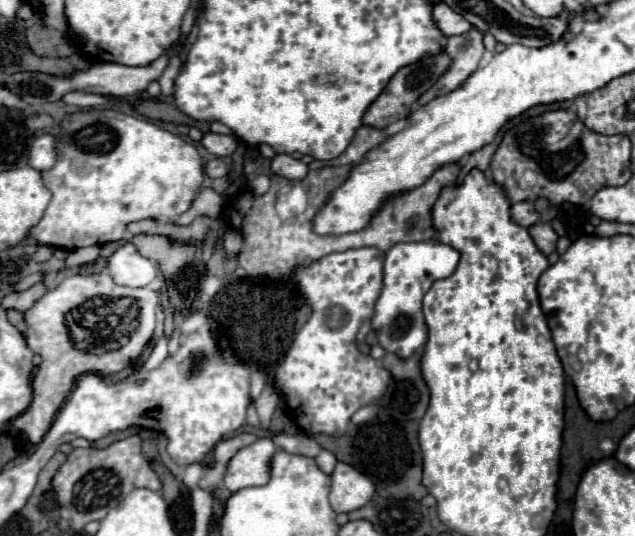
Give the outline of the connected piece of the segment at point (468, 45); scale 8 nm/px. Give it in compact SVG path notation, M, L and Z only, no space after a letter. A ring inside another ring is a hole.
M475 28L469 30L467 34L449 38L445 48L449 54L453 54L453 66L439 78L439 82L435 82L435 86L431 86L431 90L427 90L427 94L419 96L417 106L425 106L433 98L449 94L451 90L459 88L459 84L479 68L481 56L485 52L483 36Z

